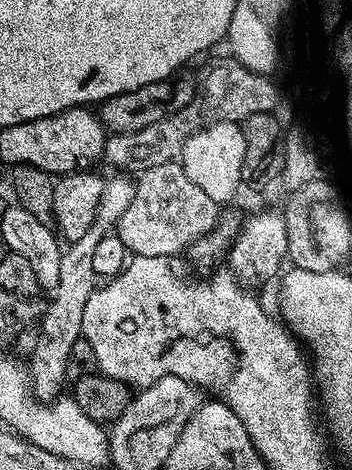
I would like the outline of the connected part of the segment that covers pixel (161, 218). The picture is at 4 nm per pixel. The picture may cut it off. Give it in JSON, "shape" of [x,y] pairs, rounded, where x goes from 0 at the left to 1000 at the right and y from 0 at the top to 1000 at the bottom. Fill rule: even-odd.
{"shape":[[[509,343],[423,353],[395,370],[398,379],[384,381],[381,421],[324,483],[330,504],[347,511],[366,543],[486,551],[489,540],[520,532],[526,538],[548,515],[619,479],[616,430],[597,426],[597,417],[528,374]]]}

